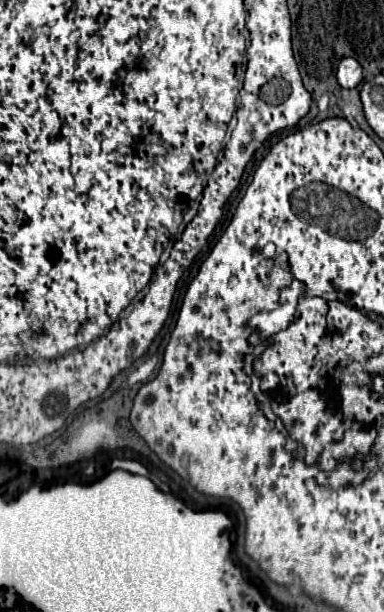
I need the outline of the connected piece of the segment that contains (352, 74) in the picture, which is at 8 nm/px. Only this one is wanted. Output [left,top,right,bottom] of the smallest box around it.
[338,57,364,89]

